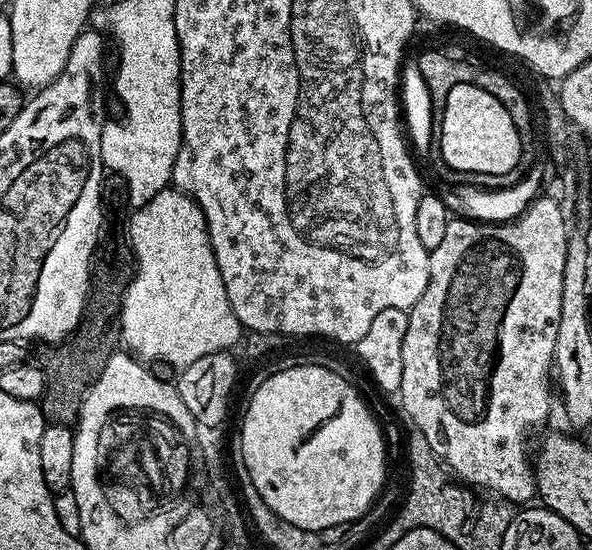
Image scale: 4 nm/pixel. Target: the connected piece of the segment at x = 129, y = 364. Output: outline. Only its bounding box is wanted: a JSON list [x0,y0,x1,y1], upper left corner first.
[73,351,187,437]

